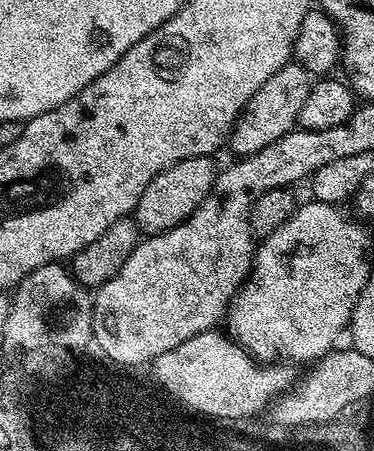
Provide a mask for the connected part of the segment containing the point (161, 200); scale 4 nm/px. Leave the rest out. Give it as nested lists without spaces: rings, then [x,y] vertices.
[[[210,156],[189,158],[160,171],[148,184],[148,188],[144,188],[134,209],[132,217],[138,223],[139,231],[146,236],[163,234],[165,230],[171,230],[181,222],[188,221],[196,212],[196,208],[200,208],[202,201],[209,196],[214,186],[216,177],[214,160]]]

